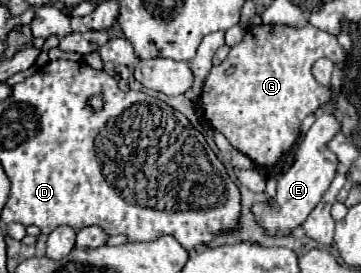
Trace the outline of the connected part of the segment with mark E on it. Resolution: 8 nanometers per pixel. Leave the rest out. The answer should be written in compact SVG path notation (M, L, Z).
M318 109L314 125L304 133L304 137L298 143L294 165L278 179L278 193L270 201L276 203L278 207L254 205L254 215L270 235L286 235L292 233L292 229L300 227L304 219L310 215L310 211L318 205L326 189L330 187L338 169L338 157L328 149L328 141L334 139L336 133L340 133L340 127L342 125L334 115L326 115L322 109Z

